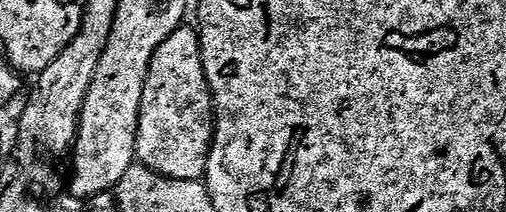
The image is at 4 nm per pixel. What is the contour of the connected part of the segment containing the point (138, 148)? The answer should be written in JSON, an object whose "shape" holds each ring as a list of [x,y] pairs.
{"shape":[[[178,25],[151,53],[145,70],[143,89],[139,95],[137,129],[133,142],[133,158],[148,171],[162,175],[164,179],[197,181],[204,176],[205,158],[209,152],[209,137],[213,133],[213,109],[209,101],[209,90],[205,87],[203,69],[199,61],[197,32],[192,26]]]}

